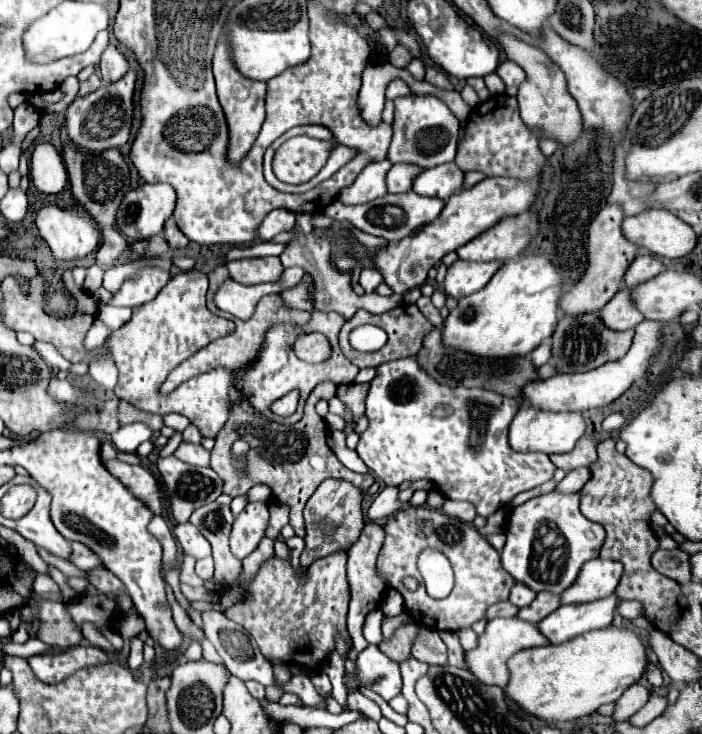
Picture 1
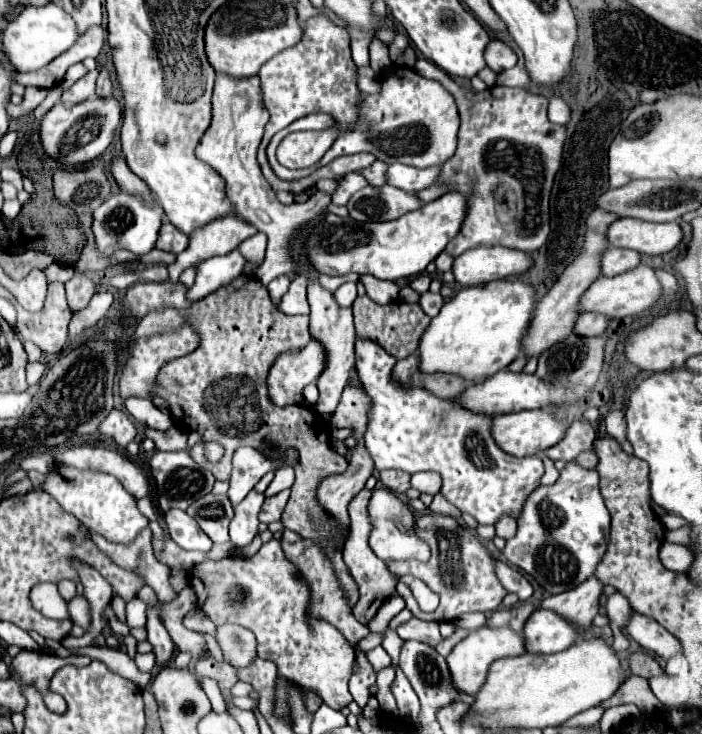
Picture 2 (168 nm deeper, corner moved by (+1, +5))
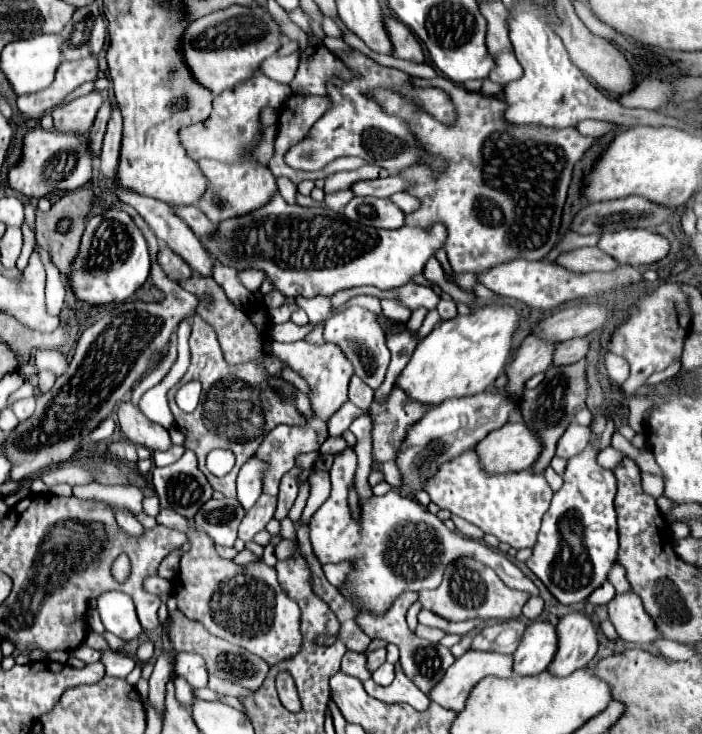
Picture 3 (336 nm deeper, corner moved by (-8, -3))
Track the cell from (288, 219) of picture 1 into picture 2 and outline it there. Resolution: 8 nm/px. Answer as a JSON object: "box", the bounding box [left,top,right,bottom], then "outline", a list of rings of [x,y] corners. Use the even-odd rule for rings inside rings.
{"box":[168,217,256,279],"outline":[[[222,217],[220,221],[208,223],[204,225],[204,229],[198,229],[196,233],[192,233],[188,249],[178,255],[174,265],[168,267],[168,273],[170,277],[178,279],[178,275],[186,267],[200,265],[200,261],[206,261],[208,257],[214,257],[214,255],[230,253],[244,239],[252,235],[256,235],[256,229],[236,217]]]}

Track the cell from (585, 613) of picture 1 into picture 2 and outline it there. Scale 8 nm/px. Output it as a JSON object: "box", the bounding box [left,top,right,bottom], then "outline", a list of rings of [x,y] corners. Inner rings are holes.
{"box":[524,609,580,653],"outline":[[[536,609],[524,625],[526,653],[558,653],[580,639],[580,631],[548,609]]]}

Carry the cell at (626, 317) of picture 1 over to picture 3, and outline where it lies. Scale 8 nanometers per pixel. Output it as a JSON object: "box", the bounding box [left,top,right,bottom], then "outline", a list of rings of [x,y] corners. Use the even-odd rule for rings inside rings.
{"box":[553,337,589,365],"outline":[[[577,337],[561,343],[557,347],[557,353],[553,355],[555,365],[571,365],[579,359],[583,359],[589,353],[589,339],[587,337]]]}

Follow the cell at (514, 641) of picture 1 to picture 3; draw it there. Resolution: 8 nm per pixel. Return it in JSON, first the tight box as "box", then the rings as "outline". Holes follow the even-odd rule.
{"box":[429,649,513,711],"outline":[[[471,649],[447,669],[445,677],[429,693],[431,701],[445,709],[461,711],[471,689],[487,675],[511,677],[513,675],[513,655],[503,655],[495,651]]]}

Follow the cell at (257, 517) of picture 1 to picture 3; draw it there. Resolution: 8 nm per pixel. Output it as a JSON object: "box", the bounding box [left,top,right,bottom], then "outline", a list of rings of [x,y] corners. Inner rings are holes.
{"box":[239,495,277,541],"outline":[[[261,495],[257,499],[257,503],[245,513],[241,525],[239,525],[239,539],[241,541],[253,541],[253,537],[265,529],[265,525],[273,519],[273,513],[275,513],[275,505],[277,505],[277,499],[275,497],[269,497],[269,495]]]}

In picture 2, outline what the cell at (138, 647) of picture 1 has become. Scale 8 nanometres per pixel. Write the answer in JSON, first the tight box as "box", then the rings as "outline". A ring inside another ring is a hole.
{"box":[106,609,128,637],"outline":[[[108,609],[108,611],[106,611],[106,617],[110,619],[110,629],[112,629],[112,633],[114,633],[114,635],[118,635],[118,637],[128,635],[128,625],[120,623],[120,621],[116,619],[116,615],[114,615],[114,611],[112,611],[112,609]]]}

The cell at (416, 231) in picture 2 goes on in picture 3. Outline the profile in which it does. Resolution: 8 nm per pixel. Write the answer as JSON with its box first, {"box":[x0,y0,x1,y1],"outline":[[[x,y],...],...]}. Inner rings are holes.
{"box":[205,195,447,297],"outline":[[[277,195],[277,197],[273,197],[273,199],[275,199],[275,201],[269,201],[269,205],[265,205],[265,209],[257,209],[257,213],[249,213],[249,215],[245,215],[245,217],[235,217],[233,221],[223,221],[223,223],[219,223],[219,233],[217,233],[211,241],[205,241],[205,249],[209,251],[209,255],[211,255],[213,259],[219,259],[221,263],[231,265],[231,267],[235,267],[237,271],[239,271],[239,269],[245,269],[245,267],[263,269],[263,271],[267,273],[267,279],[271,279],[273,285],[275,285],[275,289],[279,289],[285,297],[295,297],[295,295],[303,295],[303,297],[333,295],[333,293],[337,293],[337,291],[341,291],[341,289],[353,289],[353,287],[361,287],[361,285],[373,285],[373,287],[379,287],[379,289],[385,289],[385,291],[387,291],[387,289],[397,289],[397,287],[401,287],[401,285],[405,285],[405,283],[411,283],[415,275],[421,275],[423,269],[425,269],[425,263],[427,263],[431,257],[435,257],[435,253],[437,253],[439,249],[443,249],[443,247],[445,247],[445,241],[447,241],[447,229],[445,229],[443,223],[433,223],[433,225],[429,225],[427,229],[405,225],[405,227],[401,227],[401,229],[389,231],[389,229],[375,229],[375,227],[365,227],[365,225],[361,225],[361,223],[357,223],[357,221],[349,221],[349,219],[345,219],[343,215],[333,213],[331,209],[323,209],[323,207],[311,207],[311,209],[307,209],[307,207],[299,207],[299,205],[287,205],[281,195]]]}

